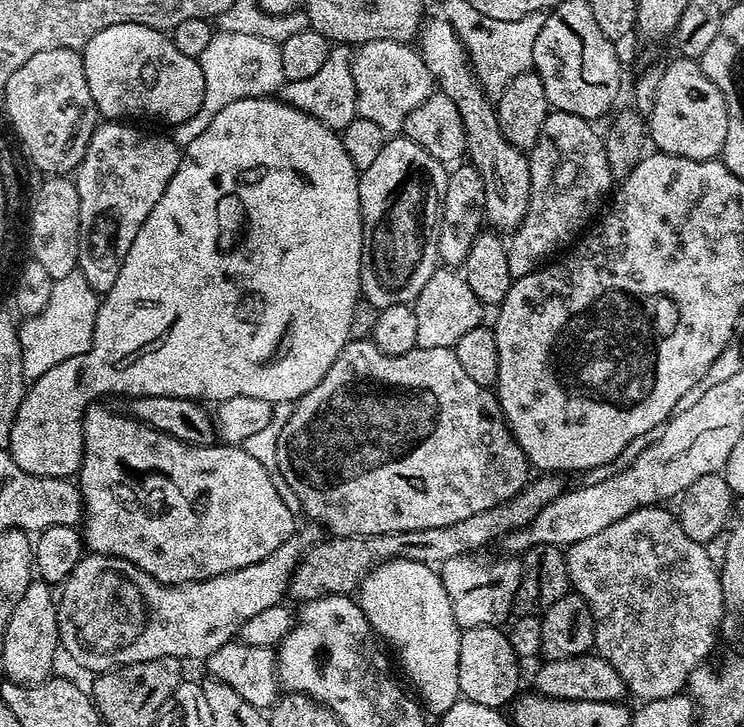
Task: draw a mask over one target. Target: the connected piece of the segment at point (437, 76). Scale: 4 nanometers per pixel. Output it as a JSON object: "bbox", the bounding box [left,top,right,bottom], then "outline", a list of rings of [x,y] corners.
{"bbox":[418,18,532,230],"outline":[[[443,18],[431,20],[429,19],[418,33],[418,51],[439,91],[444,92],[450,102],[454,102],[458,114],[464,120],[466,156],[482,174],[482,182],[486,186],[484,211],[487,223],[496,230],[515,230],[524,221],[532,197],[528,156],[521,149],[514,147],[506,138],[506,134],[502,134],[502,126],[496,117],[493,101],[476,81],[468,51],[451,24]]]}

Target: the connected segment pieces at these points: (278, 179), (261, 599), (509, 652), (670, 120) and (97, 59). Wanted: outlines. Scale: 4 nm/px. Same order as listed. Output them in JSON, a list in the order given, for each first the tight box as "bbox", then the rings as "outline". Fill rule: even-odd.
[{"bbox":[6,96,364,477],"outline":[[[268,96],[242,98],[220,110],[202,134],[193,136],[188,144],[183,145],[178,170],[174,170],[166,190],[162,190],[162,198],[158,198],[146,222],[142,222],[142,230],[138,230],[138,238],[134,238],[126,254],[122,270],[118,270],[118,278],[114,278],[114,286],[103,293],[94,322],[90,350],[78,358],[66,358],[66,362],[58,362],[58,366],[50,366],[50,370],[46,370],[42,378],[31,381],[25,391],[6,445],[14,462],[35,476],[75,477],[80,471],[84,446],[77,441],[75,444],[72,440],[60,440],[60,428],[79,425],[88,405],[104,398],[100,396],[173,396],[183,400],[211,402],[245,396],[266,398],[266,402],[280,406],[287,400],[295,402],[314,390],[314,386],[326,378],[330,366],[334,366],[334,358],[338,358],[340,351],[348,345],[355,304],[362,300],[358,265],[362,262],[364,249],[364,219],[358,198],[359,181],[360,173],[354,162],[350,162],[339,135],[313,116],[290,107],[283,100]]]},{"bbox":[56,527,317,674],"outline":[[[315,527],[303,528],[299,529],[298,534],[293,534],[285,544],[278,546],[274,554],[262,558],[262,562],[209,580],[179,586],[160,584],[141,568],[135,568],[130,562],[117,556],[103,556],[97,552],[85,554],[81,556],[78,566],[74,566],[72,573],[64,579],[64,593],[59,593],[58,596],[56,613],[60,647],[65,653],[68,651],[82,667],[89,668],[92,674],[110,672],[123,664],[144,662],[159,656],[174,656],[185,661],[207,661],[208,656],[214,654],[214,650],[233,639],[241,624],[254,618],[254,614],[262,614],[262,610],[270,610],[270,606],[285,599],[292,575],[317,539]]]},{"bbox":[458,624,521,709],"outline":[[[491,624],[461,631],[458,646],[458,686],[463,699],[478,702],[482,706],[503,709],[521,691],[520,664],[521,657],[516,655],[514,646],[510,646],[507,631],[503,627]]]},{"bbox":[646,58,728,160],"outline":[[[676,58],[669,68],[665,67],[658,83],[657,98],[654,99],[654,108],[646,120],[650,133],[650,140],[659,151],[666,154],[674,154],[682,158],[694,158],[695,160],[714,160],[723,153],[726,142],[726,130],[728,129],[728,107],[724,101],[724,95],[706,78],[706,74],[700,69],[695,60]]]},{"bbox":[82,24,204,126],"outline":[[[119,24],[118,26],[106,26],[106,30],[102,30],[98,34],[94,34],[94,38],[90,38],[88,40],[87,44],[85,44],[82,49],[82,55],[84,57],[84,65],[86,66],[86,82],[90,82],[90,94],[96,103],[97,113],[99,113],[99,115],[103,117],[105,121],[124,122],[129,118],[136,118],[132,116],[149,116],[149,118],[152,120],[165,120],[165,122],[168,124],[180,124],[176,126],[184,126],[187,125],[189,120],[192,120],[194,118],[194,114],[198,114],[198,110],[202,106],[202,102],[204,101],[204,79],[202,78],[202,66],[200,65],[199,59],[197,59],[195,56],[187,56],[186,54],[182,54],[182,50],[178,50],[178,46],[174,46],[171,35],[159,32],[158,30],[154,30],[150,26],[142,26],[141,24]]]}]

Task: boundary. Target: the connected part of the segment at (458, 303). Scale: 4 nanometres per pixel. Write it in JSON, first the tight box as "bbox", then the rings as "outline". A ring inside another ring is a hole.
{"bbox":[411,266,485,349],"outline":[[[440,266],[436,273],[422,286],[418,298],[411,303],[414,319],[418,325],[417,348],[450,348],[455,349],[458,338],[462,334],[481,327],[485,323],[485,304],[480,301],[478,294],[470,290],[468,281],[455,267]]]}

